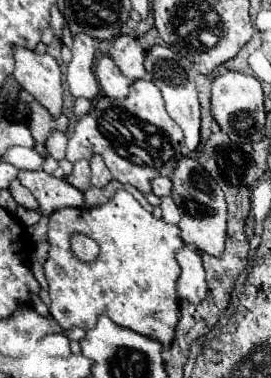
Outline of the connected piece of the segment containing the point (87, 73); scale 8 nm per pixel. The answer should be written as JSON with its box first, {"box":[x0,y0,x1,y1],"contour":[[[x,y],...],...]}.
{"box":[67,35,99,101],"contour":[[[77,35],[71,53],[73,59],[67,67],[67,87],[73,97],[85,97],[93,101],[99,95],[99,85],[93,75],[95,39],[89,35]]]}

